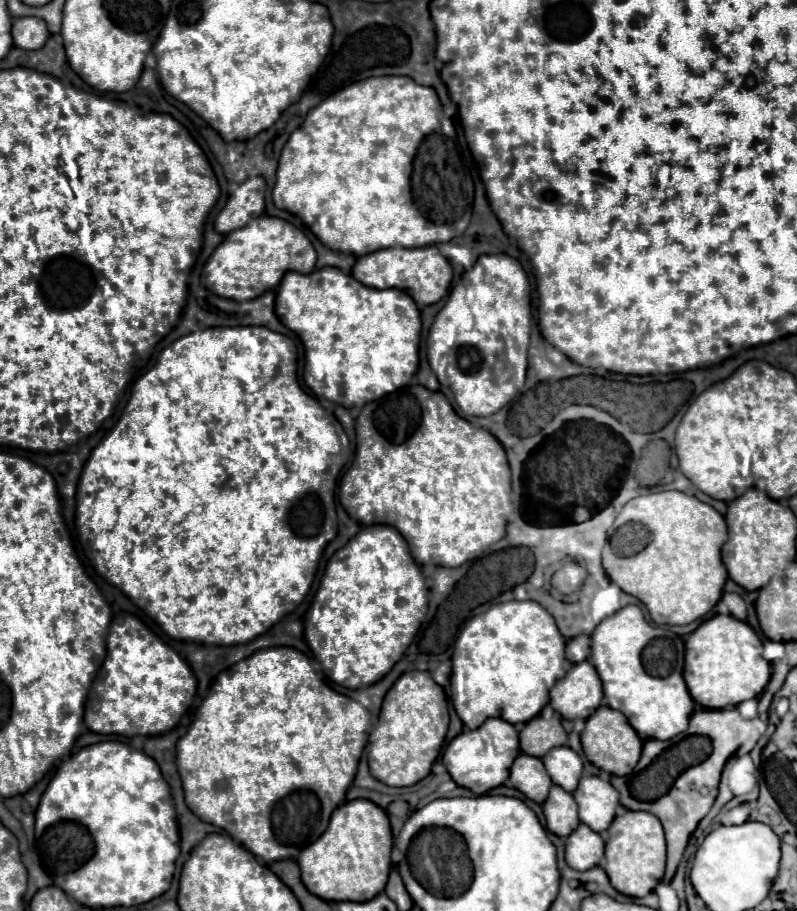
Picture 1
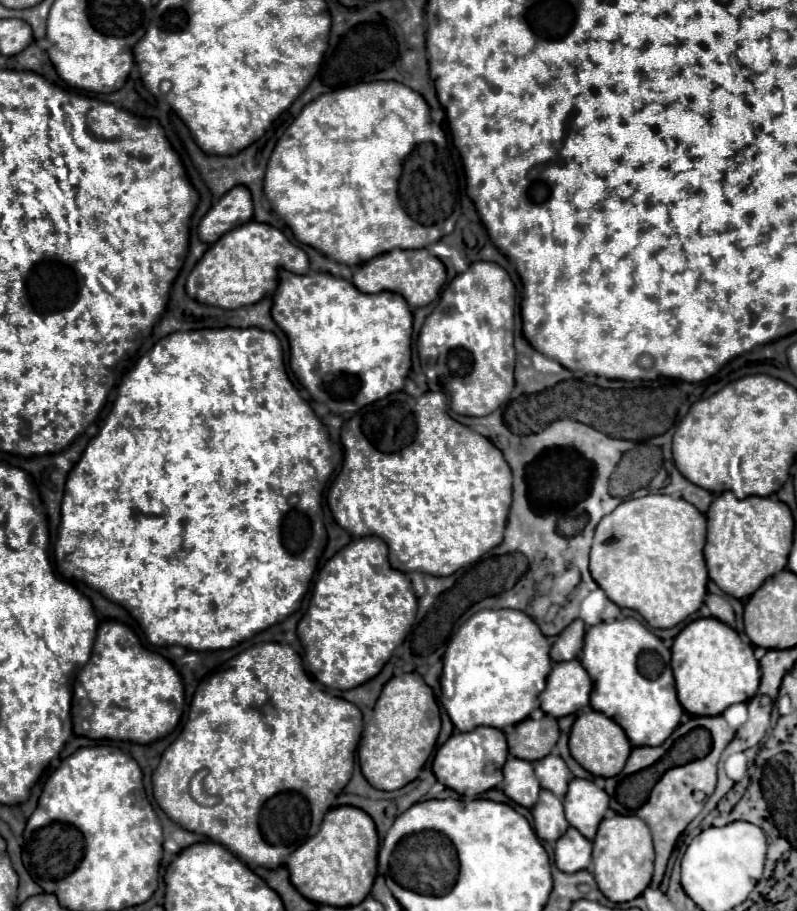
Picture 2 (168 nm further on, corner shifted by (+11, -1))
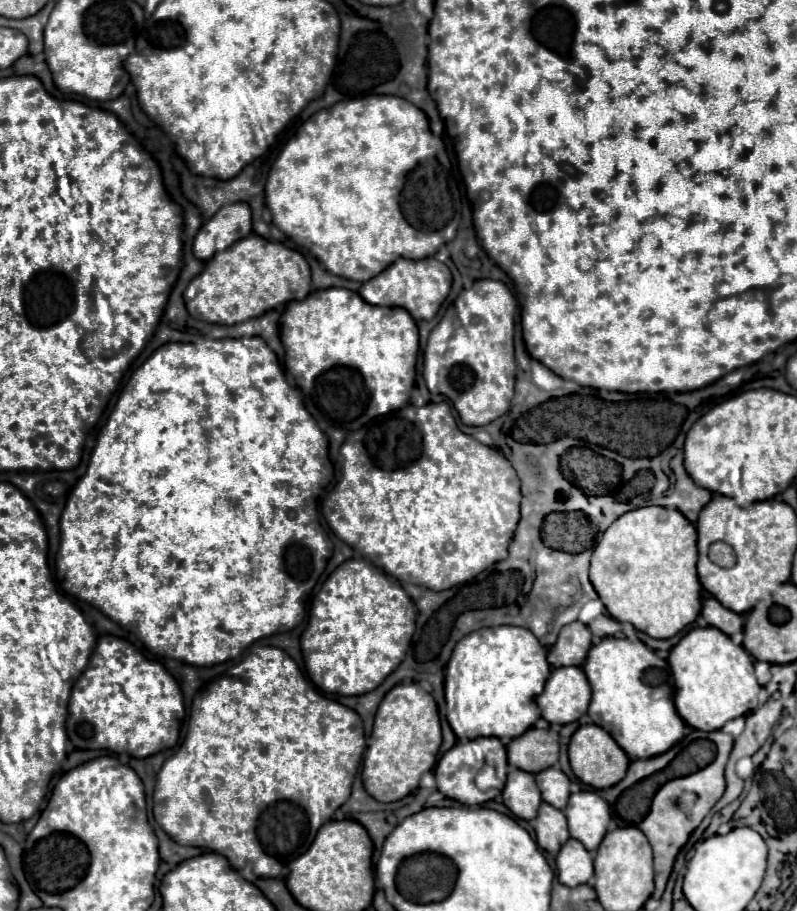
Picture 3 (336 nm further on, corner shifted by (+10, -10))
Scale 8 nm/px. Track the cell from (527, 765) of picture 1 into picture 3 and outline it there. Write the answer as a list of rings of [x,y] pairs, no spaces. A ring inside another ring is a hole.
[[[510,767],[508,771],[502,799],[504,799],[504,805],[512,811],[512,815],[520,819],[534,819],[542,803],[534,775],[522,769],[514,769],[514,767]]]

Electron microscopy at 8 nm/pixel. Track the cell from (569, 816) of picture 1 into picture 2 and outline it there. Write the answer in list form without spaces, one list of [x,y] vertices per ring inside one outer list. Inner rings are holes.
[[[549,790],[539,792],[539,802],[531,808],[531,814],[535,832],[541,840],[557,840],[569,828],[563,814],[563,802]]]

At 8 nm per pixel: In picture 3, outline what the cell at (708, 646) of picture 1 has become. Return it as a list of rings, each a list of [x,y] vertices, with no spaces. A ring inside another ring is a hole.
[[[696,627],[696,629],[688,631],[680,639],[680,643],[670,651],[668,663],[670,663],[672,675],[674,675],[674,687],[676,687],[674,703],[676,703],[676,711],[694,729],[716,731],[716,729],[724,727],[726,721],[736,719],[740,715],[746,715],[748,711],[756,709],[756,705],[758,705],[760,685],[758,685],[756,675],[754,675],[754,661],[746,653],[744,647],[734,645],[732,639],[726,637],[720,629],[714,629],[714,627],[700,629],[700,627]]]

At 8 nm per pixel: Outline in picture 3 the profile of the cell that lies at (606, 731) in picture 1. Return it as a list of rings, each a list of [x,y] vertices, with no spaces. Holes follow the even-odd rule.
[[[594,723],[578,727],[578,731],[570,739],[568,755],[570,755],[570,765],[572,765],[574,775],[582,783],[586,783],[594,789],[606,789],[606,787],[616,785],[618,781],[624,779],[626,769],[630,765],[630,759],[626,757],[624,749],[618,747],[618,743],[610,737],[610,733],[606,733],[602,727],[594,725]]]

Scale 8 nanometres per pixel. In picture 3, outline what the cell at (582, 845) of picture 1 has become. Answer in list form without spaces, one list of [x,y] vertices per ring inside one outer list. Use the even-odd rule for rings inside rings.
[[[568,839],[566,845],[560,849],[556,857],[556,867],[558,867],[558,881],[568,887],[588,883],[594,875],[592,855],[576,839]]]

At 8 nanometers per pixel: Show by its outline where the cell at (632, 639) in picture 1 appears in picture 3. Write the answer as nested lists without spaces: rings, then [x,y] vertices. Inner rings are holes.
[[[604,637],[598,645],[592,645],[582,669],[592,687],[590,719],[606,729],[632,761],[662,755],[682,739],[684,721],[674,709],[674,687],[668,675],[668,663],[642,641]]]

